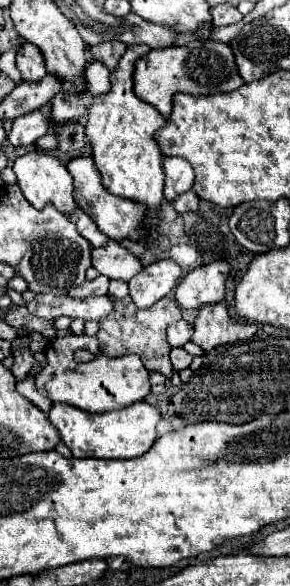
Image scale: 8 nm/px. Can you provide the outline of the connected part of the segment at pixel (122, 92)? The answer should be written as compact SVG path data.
M129 45L125 55L121 57L117 69L111 73L111 91L107 95L93 97L93 105L87 111L87 127L85 137L89 139L93 147L93 161L95 167L101 173L103 187L111 191L113 195L139 201L147 207L143 225L155 227L159 221L159 207L163 203L163 185L165 185L165 173L163 173L163 153L159 145L155 143L155 131L165 125L163 115L155 111L149 103L143 103L133 93L133 69L135 61L149 53L149 45Z

